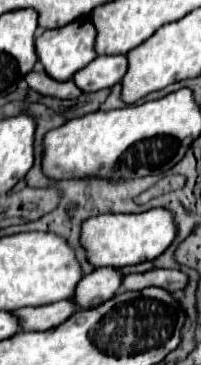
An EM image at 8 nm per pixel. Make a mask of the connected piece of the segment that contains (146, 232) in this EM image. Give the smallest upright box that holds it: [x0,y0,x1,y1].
[81,209,177,267]

